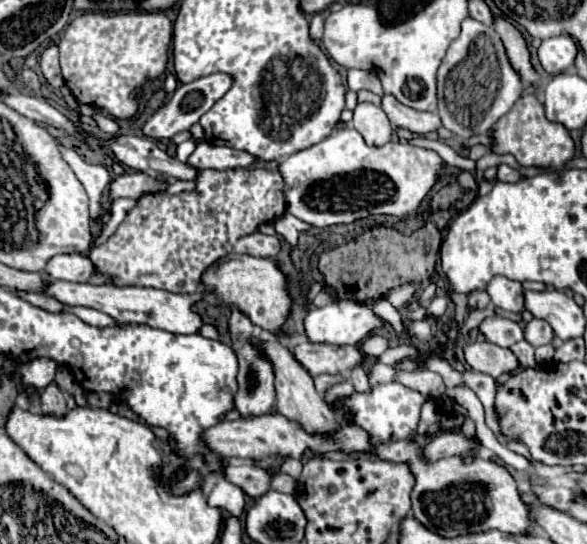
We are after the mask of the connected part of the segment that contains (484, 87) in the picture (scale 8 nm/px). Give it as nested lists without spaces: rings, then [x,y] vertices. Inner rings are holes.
[[[465,18],[459,38],[449,46],[437,72],[439,116],[443,126],[463,140],[475,134],[485,134],[505,112],[513,108],[521,92],[521,76],[511,66],[497,32],[473,18]]]

